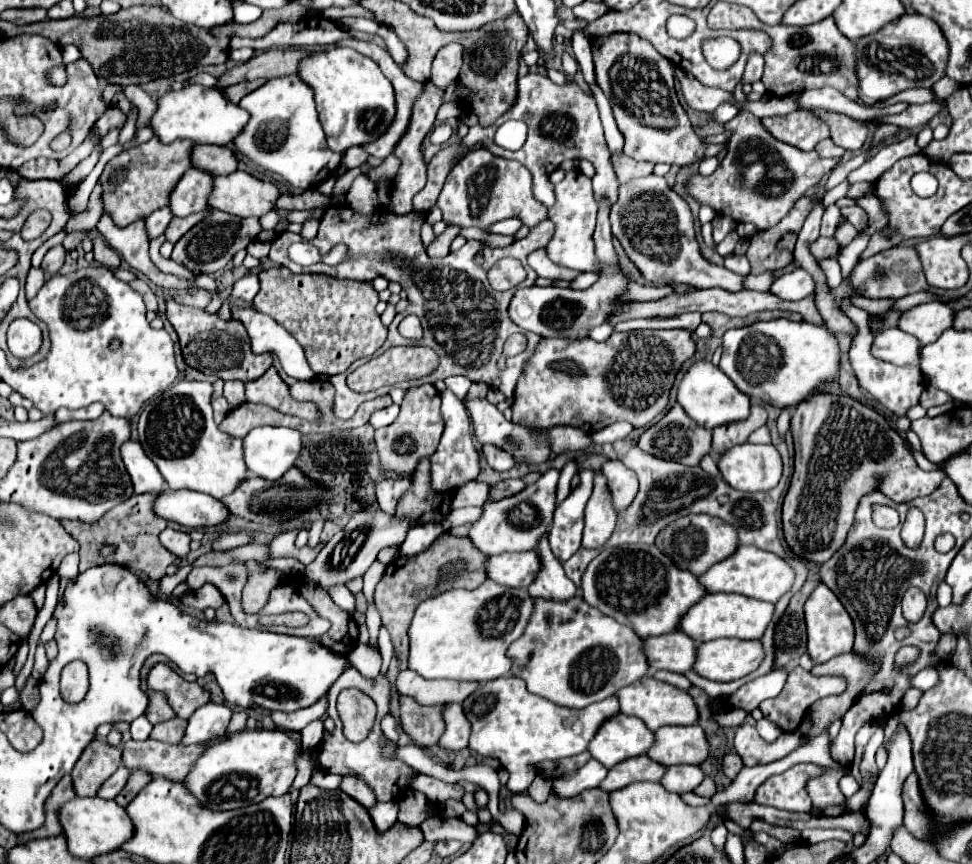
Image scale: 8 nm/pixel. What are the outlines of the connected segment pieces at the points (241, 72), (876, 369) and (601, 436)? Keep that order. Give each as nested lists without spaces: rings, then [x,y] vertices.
[[[269,49],[265,53],[255,55],[247,63],[227,71],[219,79],[219,87],[227,87],[233,83],[241,81],[251,81],[257,77],[271,79],[271,77],[281,77],[281,75],[291,75],[297,73],[299,61],[309,57],[311,51],[297,51],[297,49]]]
[[[869,325],[859,327],[859,335],[853,339],[853,345],[851,345],[851,351],[849,351],[851,365],[855,369],[859,385],[863,389],[867,389],[879,403],[883,403],[897,417],[905,417],[907,411],[917,405],[919,395],[925,387],[923,373],[921,373],[919,367],[897,367],[893,363],[885,363],[885,361],[873,357],[871,355],[871,345],[873,345],[873,333],[871,333]]]
[[[611,423],[609,427],[605,427],[605,429],[601,429],[601,431],[595,431],[593,435],[591,435],[591,439],[593,439],[593,443],[597,443],[597,445],[603,445],[603,443],[615,443],[615,441],[619,441],[619,439],[625,439],[629,433],[631,433],[631,425],[629,423]]]

